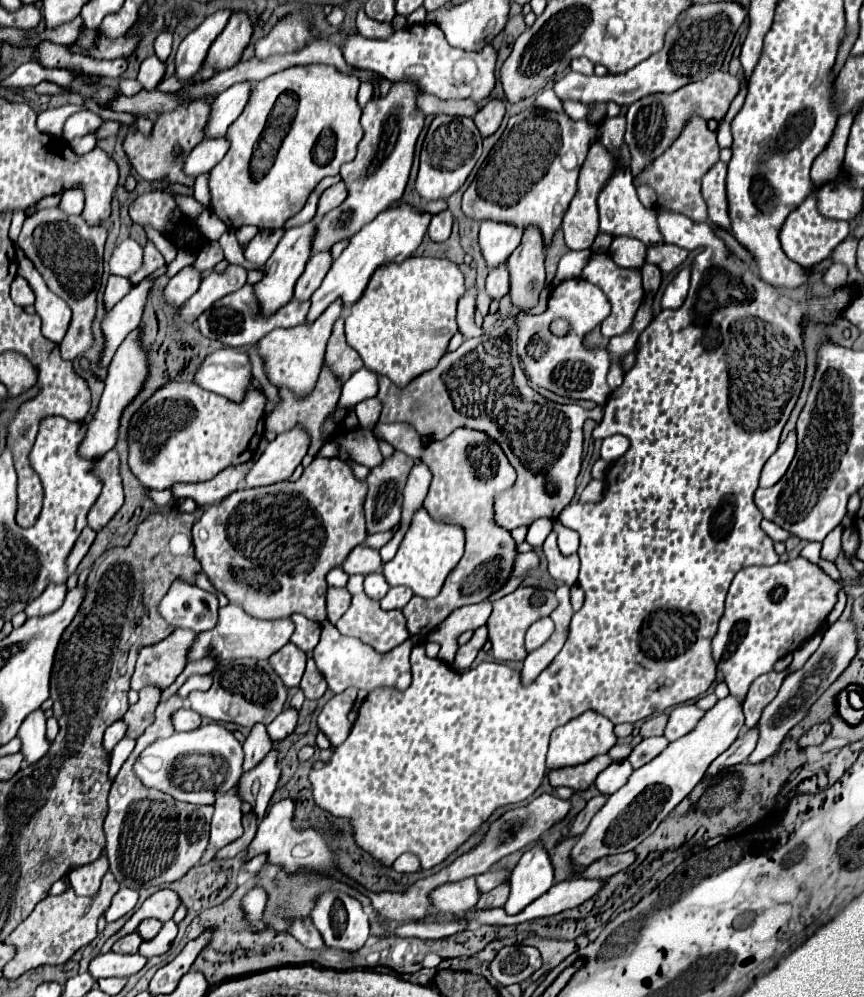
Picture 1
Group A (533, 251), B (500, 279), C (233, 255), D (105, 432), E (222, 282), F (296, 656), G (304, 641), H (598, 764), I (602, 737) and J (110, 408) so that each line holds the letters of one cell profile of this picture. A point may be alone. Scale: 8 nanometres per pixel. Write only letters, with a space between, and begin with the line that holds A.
A
B
C
D J
E
F
G
H
I

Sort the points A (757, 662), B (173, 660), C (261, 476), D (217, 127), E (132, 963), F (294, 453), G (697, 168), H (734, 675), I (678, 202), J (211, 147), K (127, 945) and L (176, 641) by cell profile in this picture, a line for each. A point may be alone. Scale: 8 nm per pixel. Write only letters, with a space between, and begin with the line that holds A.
A H
B L
C F
D
E
G I
J
K

